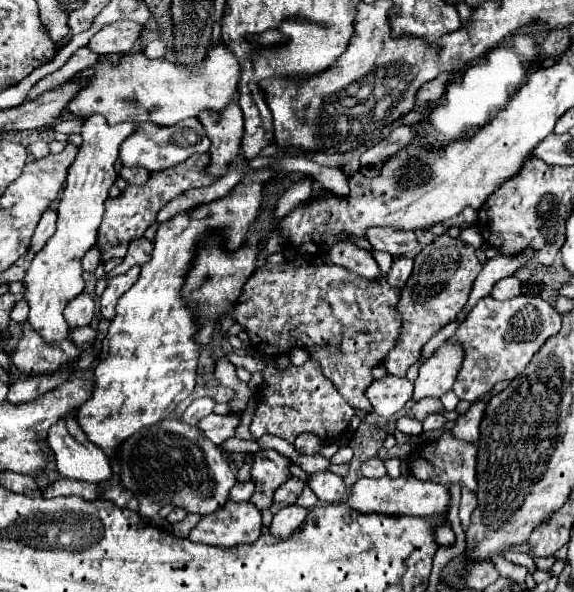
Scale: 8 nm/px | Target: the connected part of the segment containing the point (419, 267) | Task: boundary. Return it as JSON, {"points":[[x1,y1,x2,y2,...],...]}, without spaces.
{"points":[[440,235,436,241,428,247,424,247,416,259,414,259,414,271,406,281,406,287,402,289,400,301,396,305,400,317,402,317,402,333,398,335,398,341,394,341,394,349,384,357,382,365,388,373,394,373,398,377,406,377,408,367,420,359,422,347,448,323,456,321,456,317,462,313,472,283,476,275,480,273,482,263,476,255,476,249,456,237]]}

